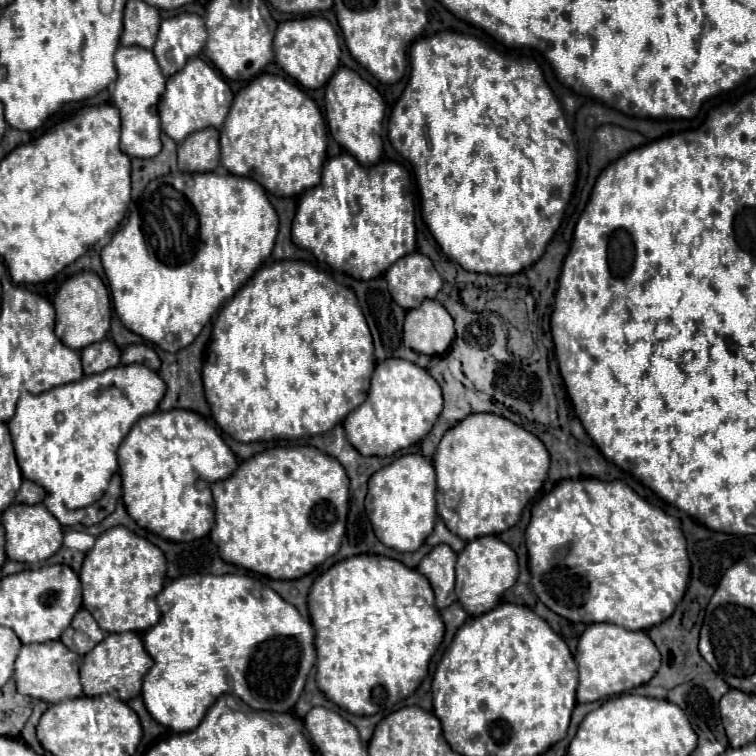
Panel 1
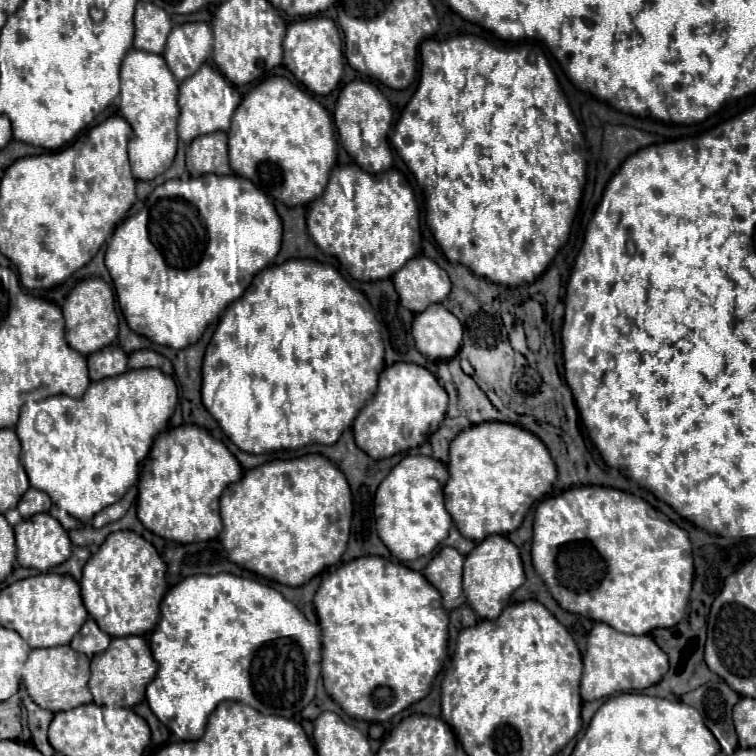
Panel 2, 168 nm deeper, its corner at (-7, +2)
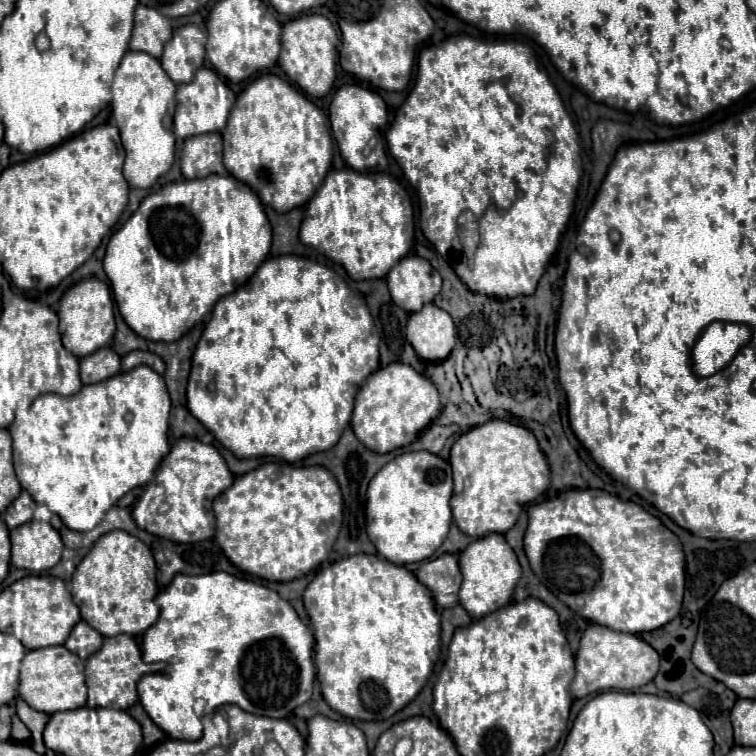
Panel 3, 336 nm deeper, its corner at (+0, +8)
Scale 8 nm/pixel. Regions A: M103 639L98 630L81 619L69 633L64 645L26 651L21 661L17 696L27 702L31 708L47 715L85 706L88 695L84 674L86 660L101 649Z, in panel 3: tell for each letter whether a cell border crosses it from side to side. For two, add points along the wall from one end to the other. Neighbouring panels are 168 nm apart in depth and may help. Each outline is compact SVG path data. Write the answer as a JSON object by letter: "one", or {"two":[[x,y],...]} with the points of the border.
{"A":{"two":[[64,644],[74,652],[85,661]]}}

